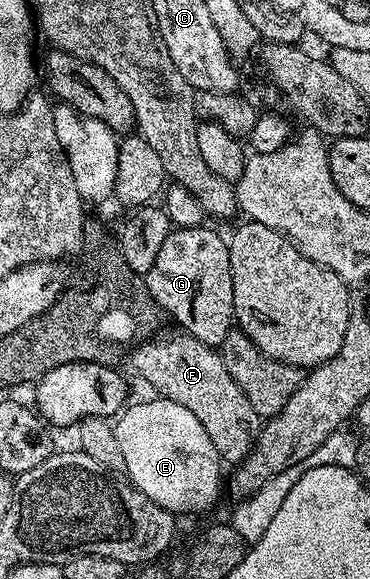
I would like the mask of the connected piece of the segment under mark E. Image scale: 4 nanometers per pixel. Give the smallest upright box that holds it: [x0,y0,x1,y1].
[114,397,221,516]

